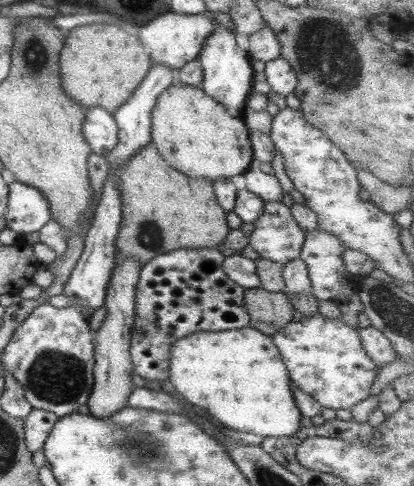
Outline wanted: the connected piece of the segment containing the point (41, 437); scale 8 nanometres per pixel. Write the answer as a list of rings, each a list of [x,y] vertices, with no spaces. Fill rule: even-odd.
[[[32,409],[29,412],[23,422],[23,431],[25,446],[30,453],[41,450],[57,420],[58,417],[52,413],[40,409]]]

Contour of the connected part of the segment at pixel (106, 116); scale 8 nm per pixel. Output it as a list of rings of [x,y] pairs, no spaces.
[[[101,106],[87,108],[81,124],[81,134],[90,152],[104,157],[117,144],[117,125],[115,119]]]

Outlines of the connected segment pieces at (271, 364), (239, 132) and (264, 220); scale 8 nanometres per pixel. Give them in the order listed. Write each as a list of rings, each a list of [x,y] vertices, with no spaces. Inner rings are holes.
[[[249,326],[237,330],[197,331],[173,342],[169,348],[167,380],[187,404],[203,408],[225,428],[267,438],[292,436],[301,427],[301,414],[291,392],[290,378],[270,336]]]
[[[179,82],[161,91],[150,112],[150,143],[169,166],[189,178],[219,180],[247,172],[252,167],[253,158],[248,131],[243,118],[229,116],[224,106],[207,96],[200,87]]]
[[[278,201],[264,204],[263,213],[253,222],[253,231],[248,236],[247,246],[253,248],[262,259],[284,265],[298,258],[303,241],[303,230],[291,217],[288,207]]]

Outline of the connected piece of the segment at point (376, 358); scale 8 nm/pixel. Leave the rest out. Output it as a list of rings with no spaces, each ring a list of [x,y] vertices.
[[[373,326],[360,328],[357,329],[357,334],[367,357],[377,365],[377,368],[397,360],[393,346],[377,328],[373,328]]]

